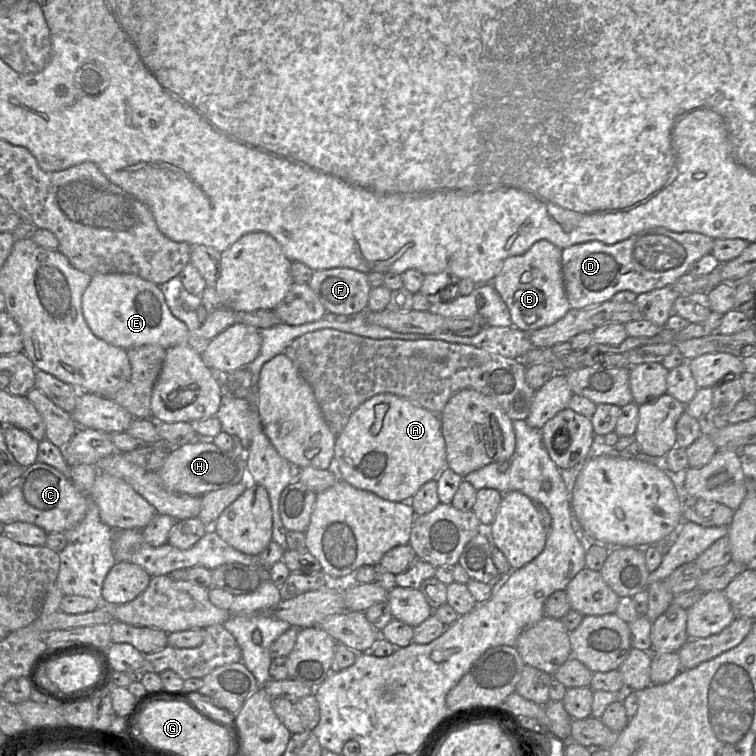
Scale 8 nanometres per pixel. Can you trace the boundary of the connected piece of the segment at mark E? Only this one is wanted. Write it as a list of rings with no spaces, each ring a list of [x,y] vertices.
[[[112,273],[92,276],[82,295],[81,304],[84,319],[92,333],[113,346],[128,350],[144,345],[159,345],[168,349],[188,343],[188,327],[171,313],[159,285],[136,275]]]

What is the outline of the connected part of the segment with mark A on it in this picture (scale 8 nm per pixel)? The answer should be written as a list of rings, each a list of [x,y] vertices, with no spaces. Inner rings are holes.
[[[376,394],[354,410],[342,432],[337,435],[334,463],[339,478],[350,485],[389,501],[409,502],[423,484],[436,479],[448,467],[440,416],[398,395]]]

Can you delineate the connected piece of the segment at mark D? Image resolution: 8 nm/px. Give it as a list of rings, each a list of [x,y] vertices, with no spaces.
[[[651,228],[613,245],[589,241],[562,249],[562,272],[570,307],[594,306],[621,291],[638,295],[673,285],[696,261],[710,254],[713,244],[713,238],[701,233]]]

